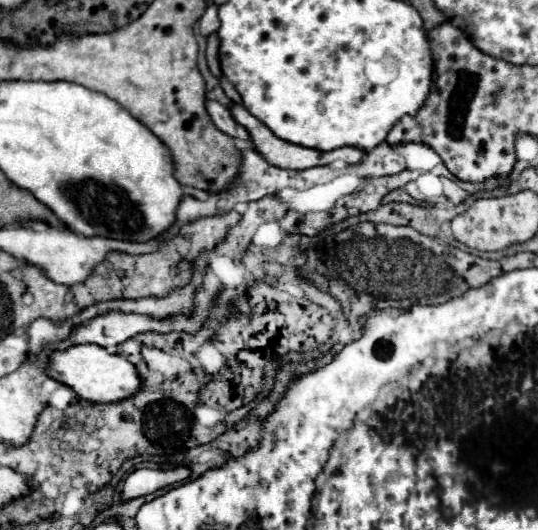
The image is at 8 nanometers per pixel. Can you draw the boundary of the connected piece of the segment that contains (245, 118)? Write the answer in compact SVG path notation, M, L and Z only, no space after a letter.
M233 105L231 115L237 123L241 123L249 131L249 135L253 139L253 145L255 145L255 151L261 153L271 165L285 167L285 169L309 169L309 167L317 167L317 165L327 165L335 159L343 159L347 165L357 165L363 159L363 151L357 149L357 147L339 147L339 149L333 149L333 151L325 153L325 151L317 151L317 149L309 149L309 147L301 147L301 145L293 145L289 141L283 141L267 125L257 121L257 117L253 117L243 105Z

